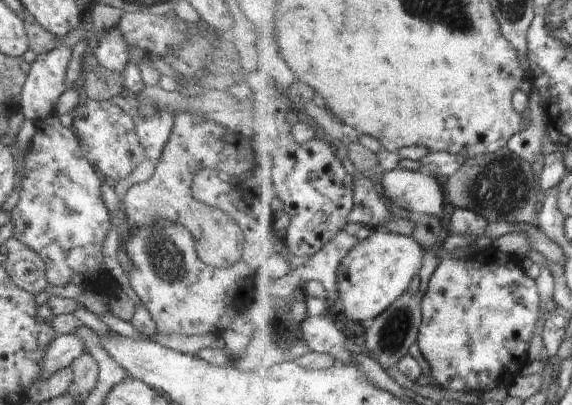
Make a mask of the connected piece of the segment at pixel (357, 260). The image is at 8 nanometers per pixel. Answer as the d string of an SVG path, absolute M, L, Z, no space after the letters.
M380 228L373 230L369 238L348 255L340 271L340 291L342 311L351 320L365 322L377 321L390 310L411 288L413 278L425 268L428 250L412 235L398 234Z

